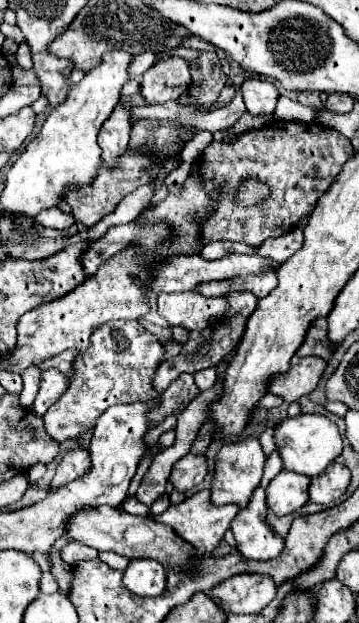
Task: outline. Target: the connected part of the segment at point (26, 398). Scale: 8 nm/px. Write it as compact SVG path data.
M29 367L21 373L23 377L23 391L19 395L19 403L25 405L25 407L31 407L35 395L37 395L37 389L39 389L39 377L41 377L41 369L39 367Z

